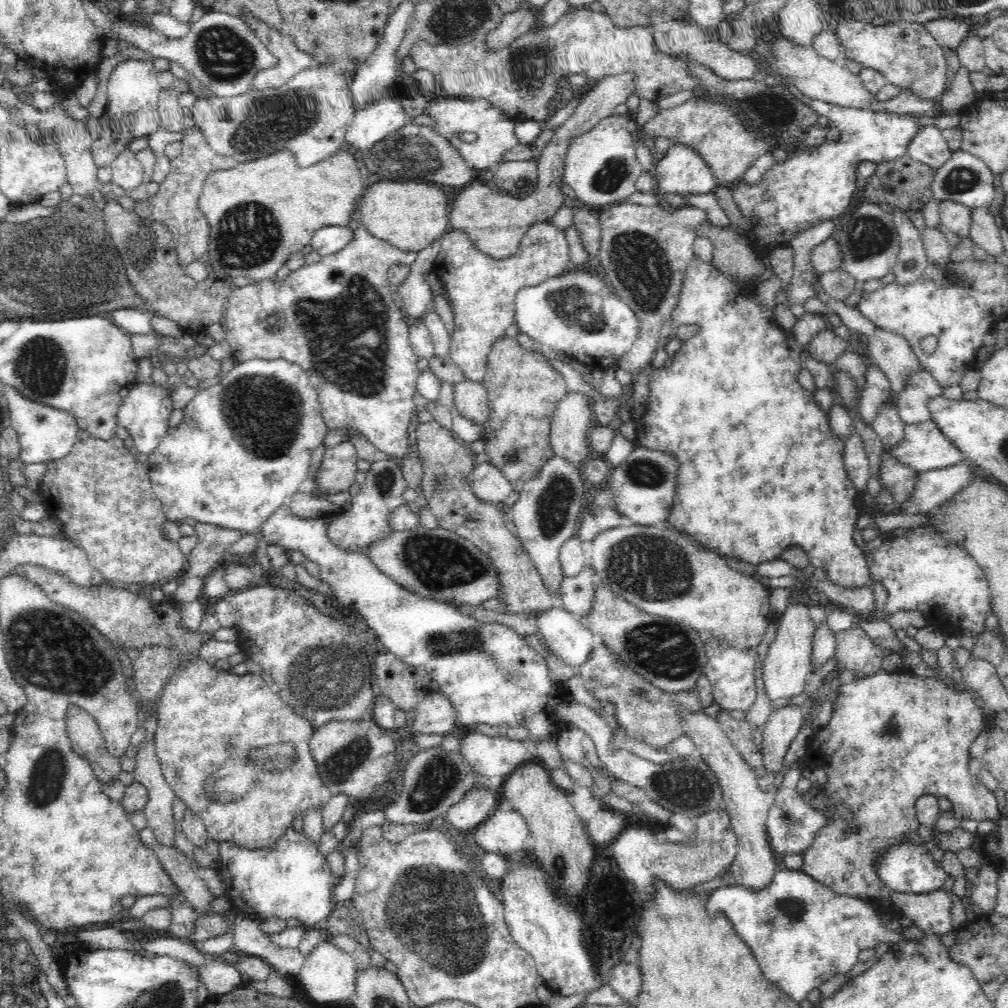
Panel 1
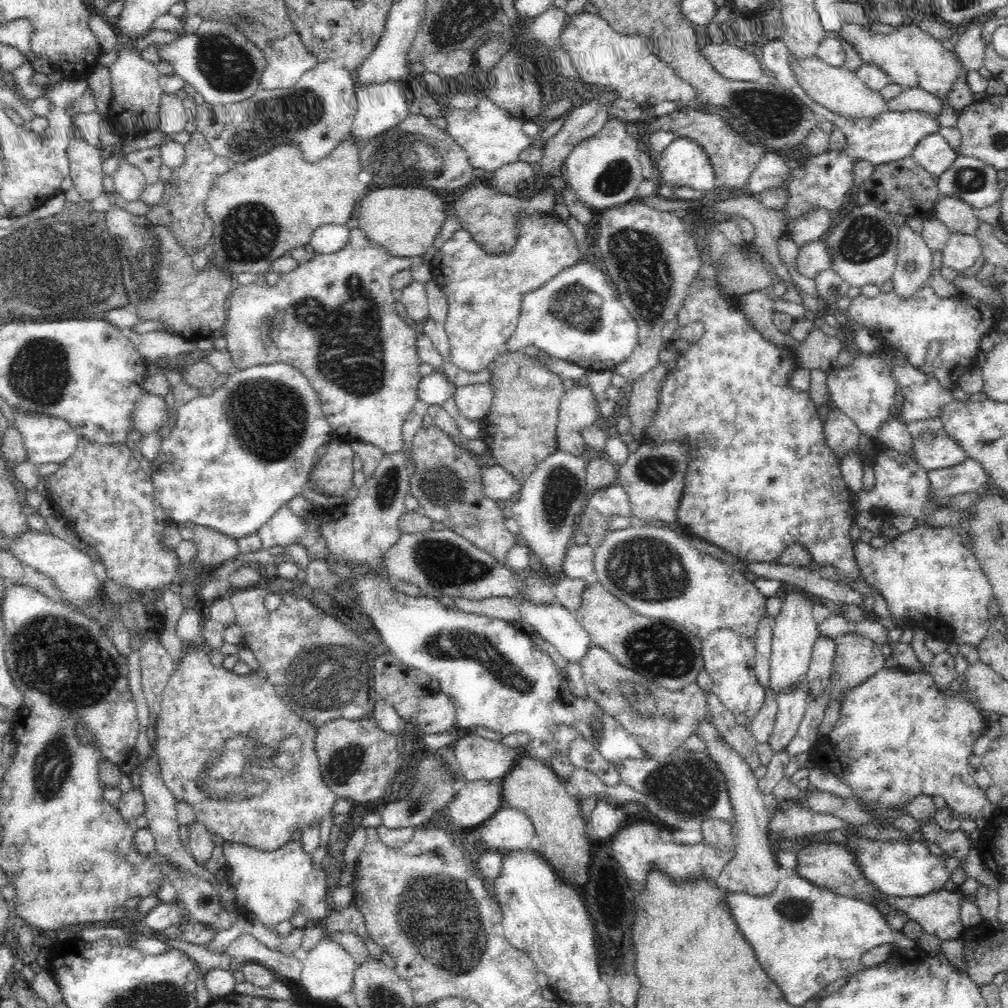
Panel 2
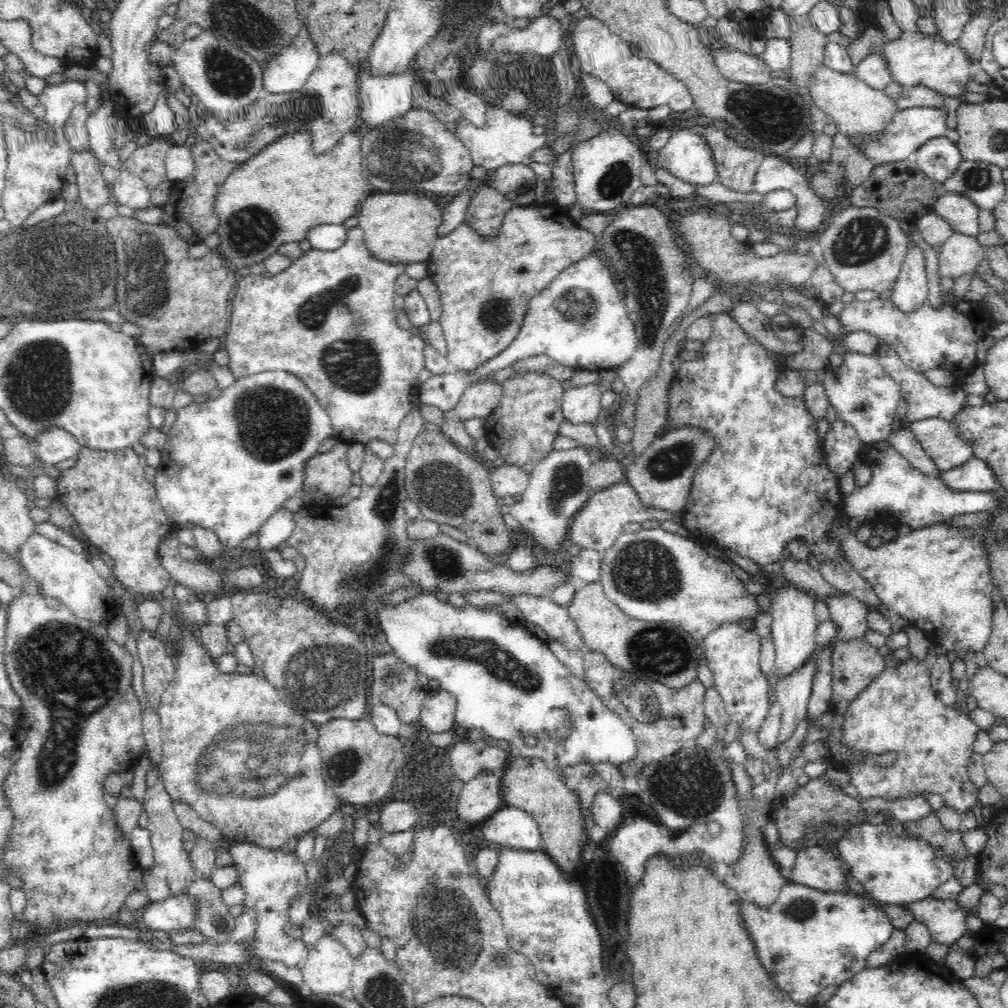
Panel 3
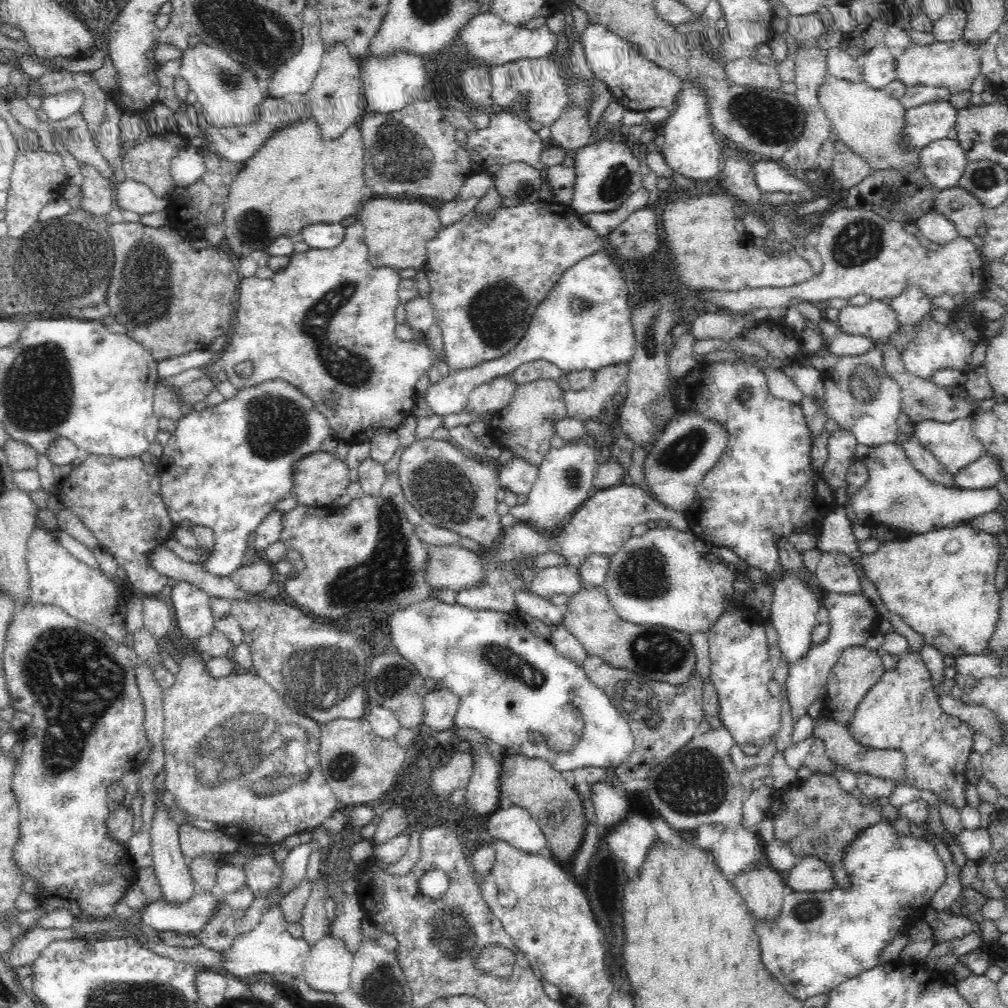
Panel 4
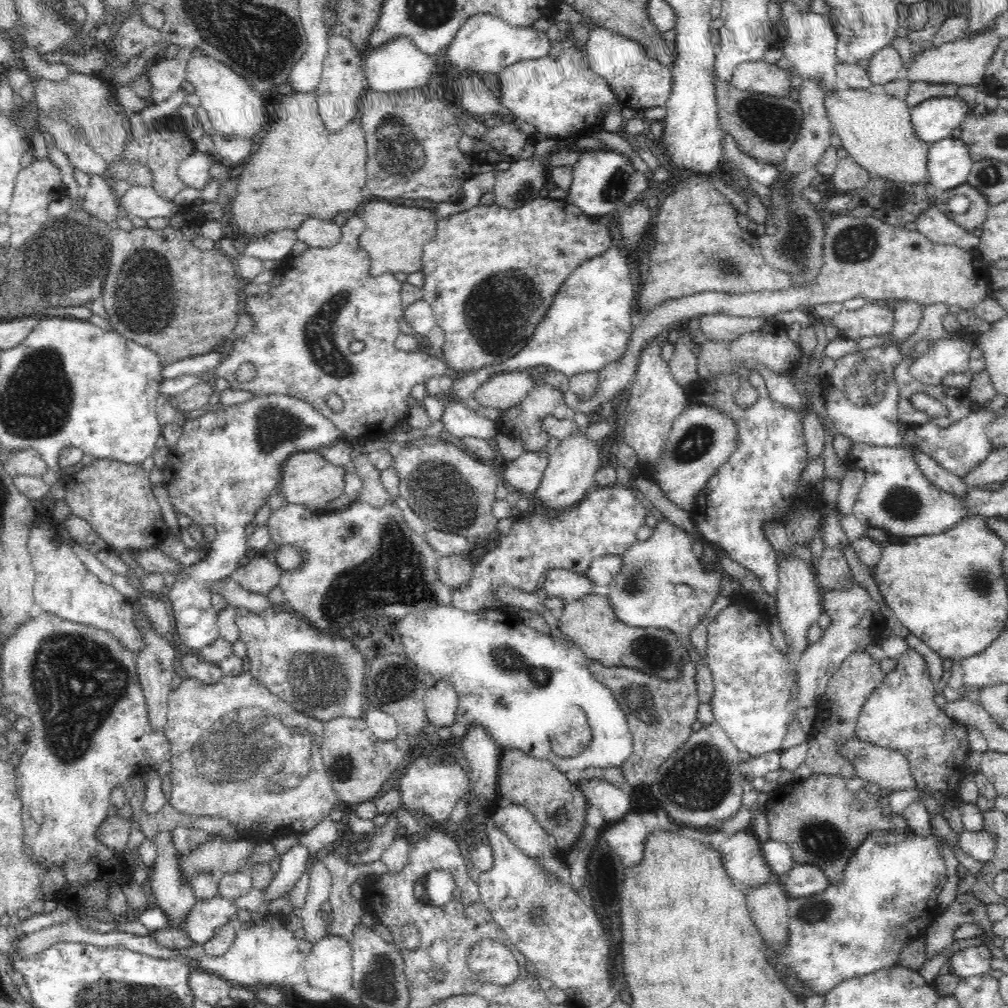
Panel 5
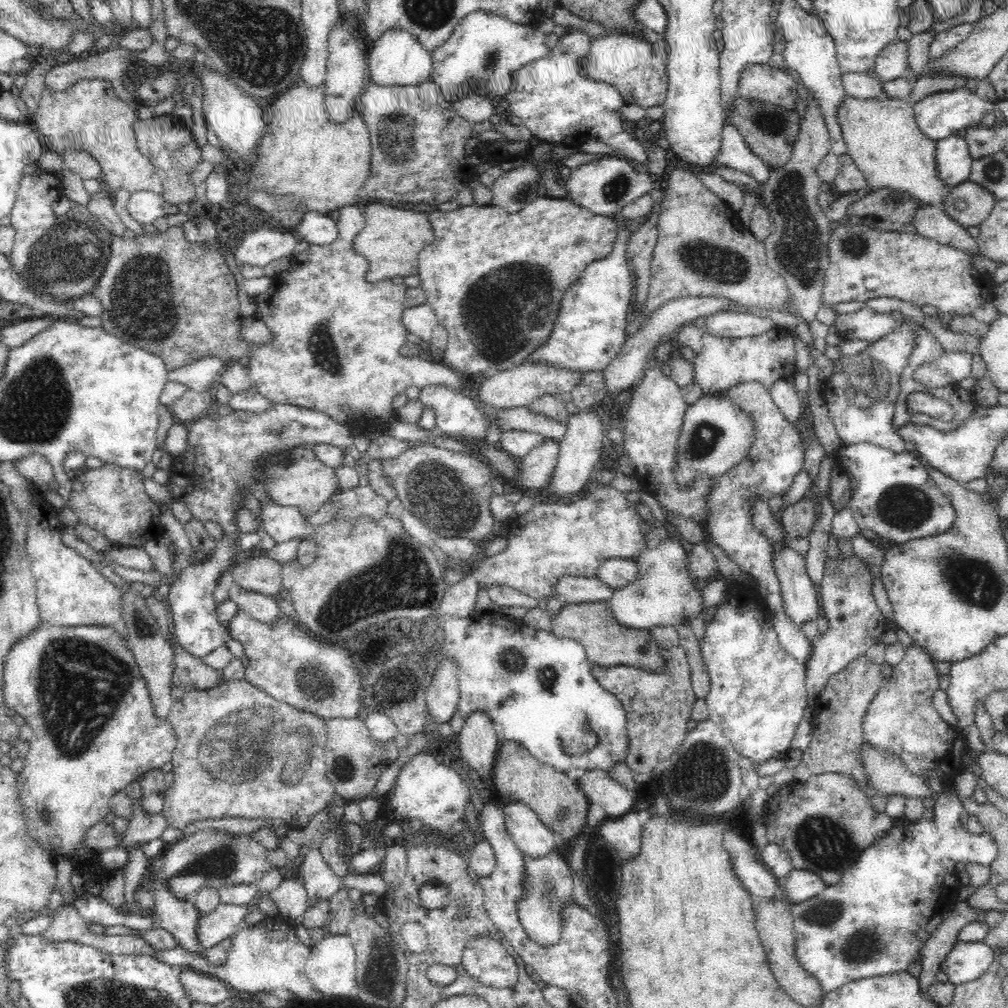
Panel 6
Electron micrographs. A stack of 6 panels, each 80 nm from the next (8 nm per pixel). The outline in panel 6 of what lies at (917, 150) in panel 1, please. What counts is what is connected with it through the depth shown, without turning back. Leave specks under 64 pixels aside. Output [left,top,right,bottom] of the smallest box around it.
[937,133,972,188]

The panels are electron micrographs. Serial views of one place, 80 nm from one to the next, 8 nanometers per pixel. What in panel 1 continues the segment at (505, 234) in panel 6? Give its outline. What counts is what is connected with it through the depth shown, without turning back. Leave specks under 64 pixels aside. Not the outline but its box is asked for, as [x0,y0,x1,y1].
[432,222,570,383]

